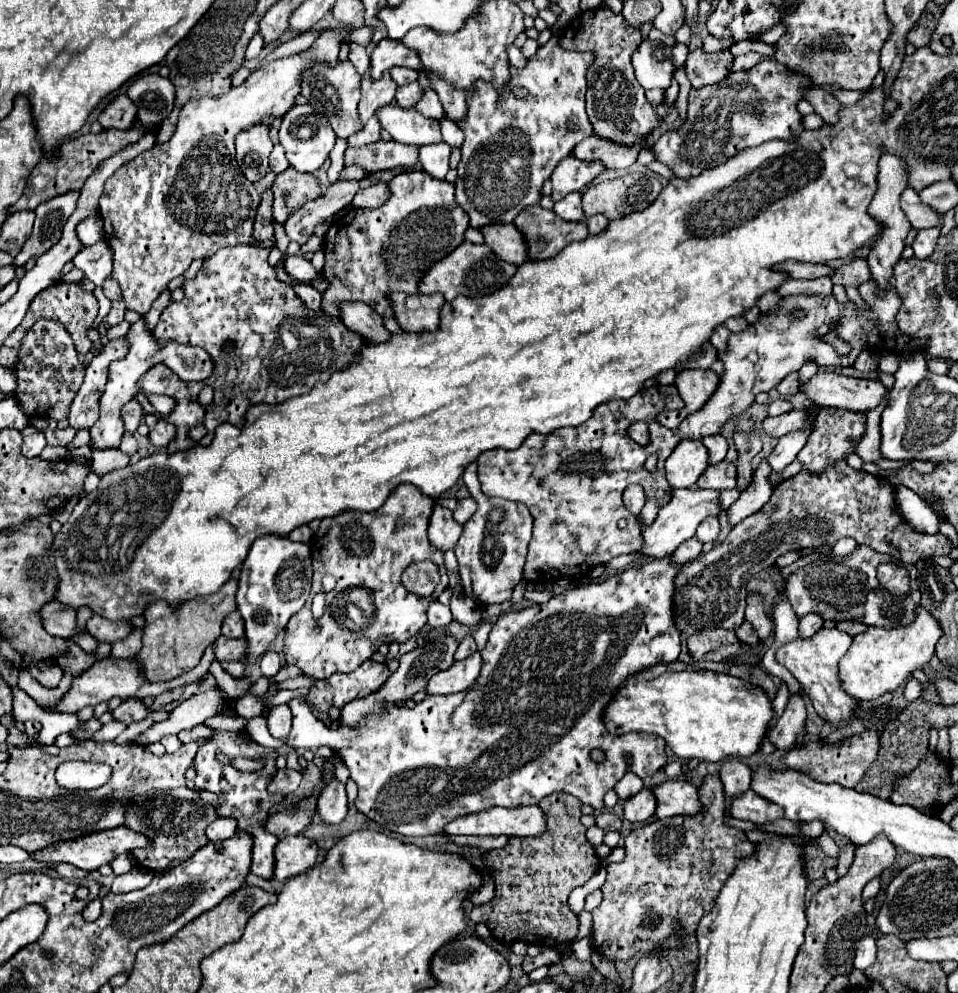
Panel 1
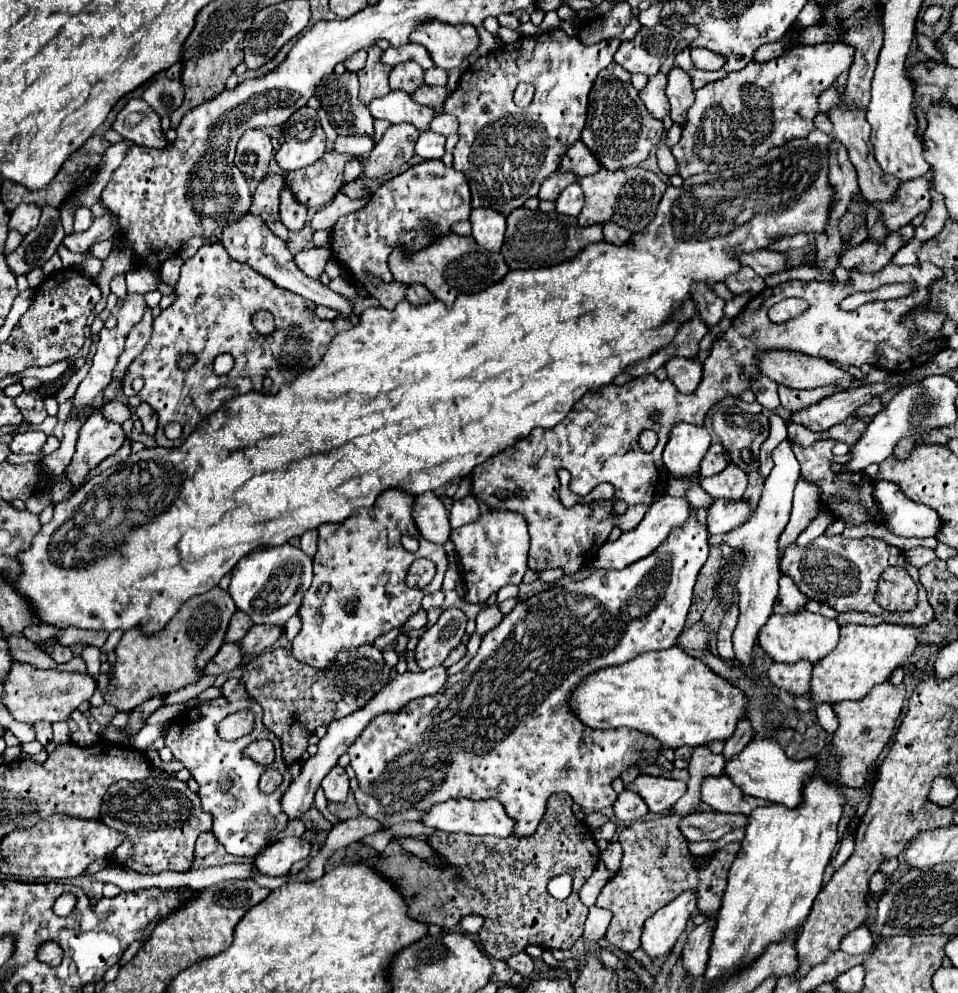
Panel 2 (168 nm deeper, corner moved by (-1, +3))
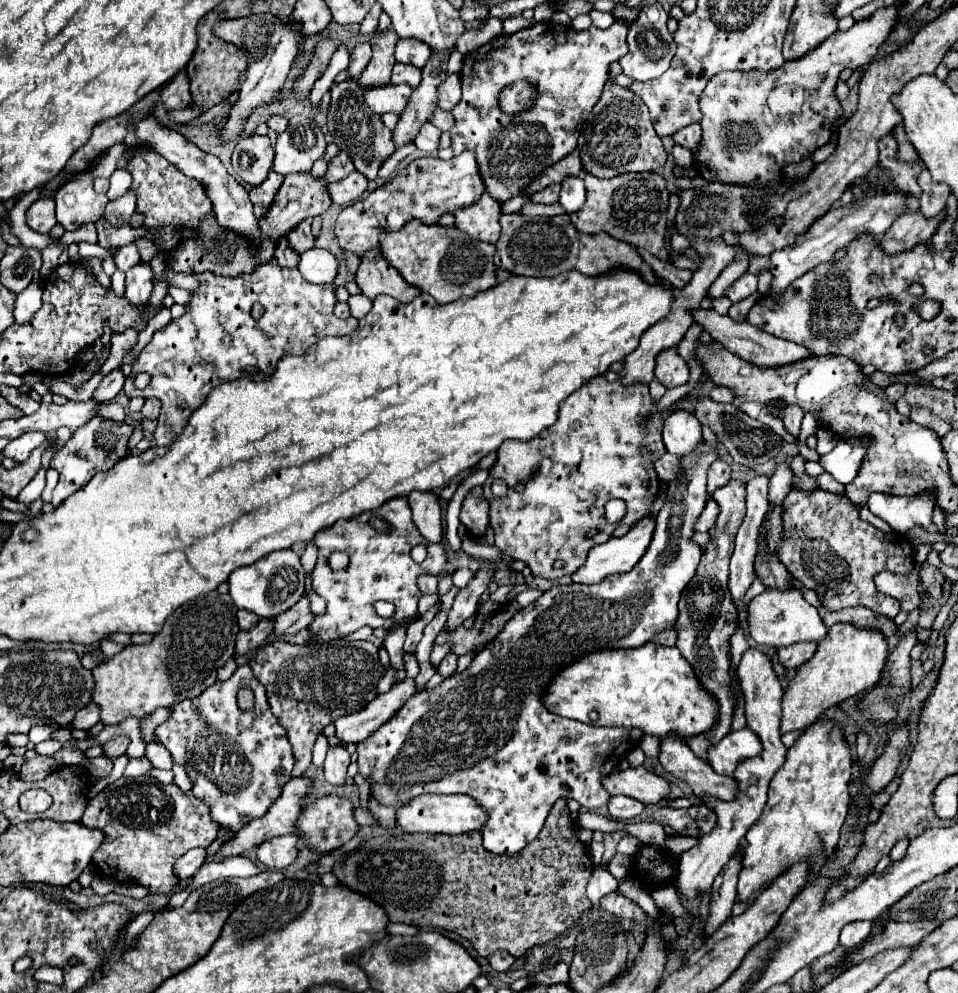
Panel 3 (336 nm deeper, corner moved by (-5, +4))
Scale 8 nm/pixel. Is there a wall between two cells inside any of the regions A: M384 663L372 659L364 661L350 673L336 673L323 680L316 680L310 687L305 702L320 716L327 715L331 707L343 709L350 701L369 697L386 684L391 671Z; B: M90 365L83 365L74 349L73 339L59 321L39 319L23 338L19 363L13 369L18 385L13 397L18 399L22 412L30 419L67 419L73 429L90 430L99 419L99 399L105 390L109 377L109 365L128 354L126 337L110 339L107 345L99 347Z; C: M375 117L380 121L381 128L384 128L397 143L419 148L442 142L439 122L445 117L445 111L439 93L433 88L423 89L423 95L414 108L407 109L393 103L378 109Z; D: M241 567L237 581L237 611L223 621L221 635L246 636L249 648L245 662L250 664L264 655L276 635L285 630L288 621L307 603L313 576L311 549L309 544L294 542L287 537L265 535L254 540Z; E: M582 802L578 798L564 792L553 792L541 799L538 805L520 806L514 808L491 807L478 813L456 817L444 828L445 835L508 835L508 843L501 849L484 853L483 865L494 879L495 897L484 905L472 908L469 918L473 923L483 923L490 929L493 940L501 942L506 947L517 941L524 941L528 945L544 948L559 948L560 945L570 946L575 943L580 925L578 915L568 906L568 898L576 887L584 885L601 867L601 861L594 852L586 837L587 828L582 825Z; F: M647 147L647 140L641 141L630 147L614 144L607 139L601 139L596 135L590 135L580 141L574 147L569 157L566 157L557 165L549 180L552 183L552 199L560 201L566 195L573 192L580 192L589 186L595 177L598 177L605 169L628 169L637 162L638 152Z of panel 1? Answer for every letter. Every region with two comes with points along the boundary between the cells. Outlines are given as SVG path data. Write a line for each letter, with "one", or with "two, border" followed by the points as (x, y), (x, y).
A: one
B: two, border (85, 366), (83, 381), (69, 404), (67, 418)
C: two, border (413, 108), (423, 115), (430, 116), (439, 121)
D: two, border (237, 609), (243, 618), (245, 635)
E: two, border (536, 806), (544, 812), (544, 830), (532, 836), (510, 837)
F: two, border (570, 156), (575, 155), (580, 160), (597, 161), (604, 169)

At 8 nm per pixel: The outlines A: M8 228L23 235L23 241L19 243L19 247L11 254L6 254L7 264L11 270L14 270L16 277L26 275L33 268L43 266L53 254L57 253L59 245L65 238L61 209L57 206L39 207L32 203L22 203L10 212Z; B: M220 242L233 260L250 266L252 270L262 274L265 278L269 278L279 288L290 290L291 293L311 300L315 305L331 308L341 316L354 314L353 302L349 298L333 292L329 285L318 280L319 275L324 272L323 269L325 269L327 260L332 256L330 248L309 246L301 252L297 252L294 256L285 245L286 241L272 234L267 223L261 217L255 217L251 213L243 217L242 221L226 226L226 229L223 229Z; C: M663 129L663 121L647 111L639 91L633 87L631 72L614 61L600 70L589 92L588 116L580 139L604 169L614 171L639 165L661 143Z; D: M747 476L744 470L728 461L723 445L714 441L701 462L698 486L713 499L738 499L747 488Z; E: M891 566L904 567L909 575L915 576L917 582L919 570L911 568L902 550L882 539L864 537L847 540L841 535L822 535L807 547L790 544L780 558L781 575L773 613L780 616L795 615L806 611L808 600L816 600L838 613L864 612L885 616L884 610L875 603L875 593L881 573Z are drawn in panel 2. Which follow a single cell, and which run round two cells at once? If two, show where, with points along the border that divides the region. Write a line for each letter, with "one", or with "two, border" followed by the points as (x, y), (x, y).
A: two, border (42, 207), (38, 223), (23, 237)
B: two, border (294, 256), (294, 263), (306, 275), (317, 279)
C: one
D: two, border (729, 462), (717, 473), (700, 477)
E: two, border (781, 573), (785, 572), (808, 599)

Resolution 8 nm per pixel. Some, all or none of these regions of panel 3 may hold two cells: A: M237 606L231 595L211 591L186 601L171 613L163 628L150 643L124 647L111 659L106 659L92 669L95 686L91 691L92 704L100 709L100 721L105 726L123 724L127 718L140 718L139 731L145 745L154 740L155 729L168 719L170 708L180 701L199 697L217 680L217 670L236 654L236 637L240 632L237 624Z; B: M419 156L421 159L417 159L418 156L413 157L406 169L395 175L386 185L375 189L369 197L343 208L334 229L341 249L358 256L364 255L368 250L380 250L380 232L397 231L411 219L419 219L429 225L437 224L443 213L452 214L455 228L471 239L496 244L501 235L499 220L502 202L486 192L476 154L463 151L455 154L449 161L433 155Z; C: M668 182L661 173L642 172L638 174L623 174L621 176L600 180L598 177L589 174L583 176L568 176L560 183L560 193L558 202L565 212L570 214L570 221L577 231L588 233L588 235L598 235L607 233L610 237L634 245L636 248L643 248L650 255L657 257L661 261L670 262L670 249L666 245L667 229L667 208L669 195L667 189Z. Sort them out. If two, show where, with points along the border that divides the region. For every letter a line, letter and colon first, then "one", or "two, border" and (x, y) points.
A: two, border (169, 708), (157, 708), (140, 718)
B: two, border (485, 192), (472, 204), (456, 208), (451, 213)
C: two, border (583, 176), (584, 202), (578, 211), (569, 213)

